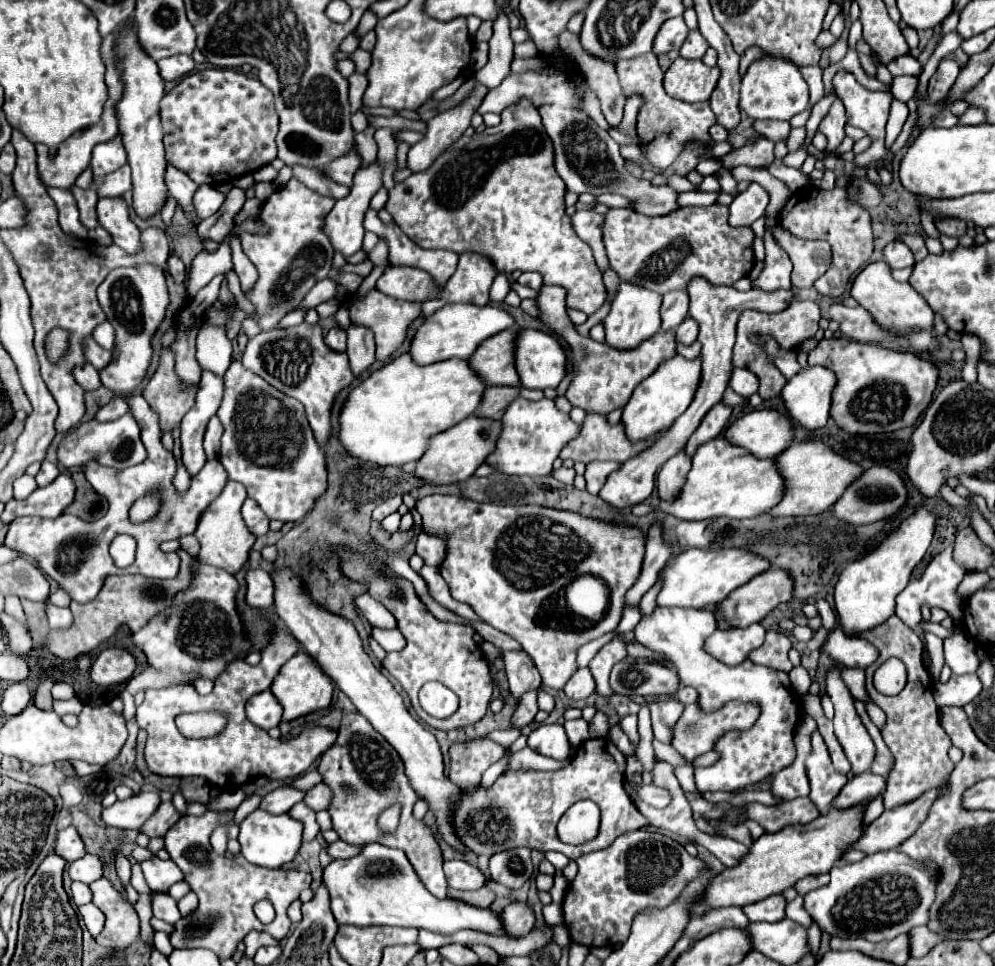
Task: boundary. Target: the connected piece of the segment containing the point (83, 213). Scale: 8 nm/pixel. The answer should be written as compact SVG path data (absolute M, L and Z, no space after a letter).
M73 184L69 190L71 190L71 194L73 194L75 200L77 200L81 224L83 224L87 230L97 228L97 226L99 226L99 224L97 224L97 214L95 214L95 204L97 204L97 200L99 200L97 192L93 192L93 188L85 188L85 190L83 190L83 188L77 188L75 184Z

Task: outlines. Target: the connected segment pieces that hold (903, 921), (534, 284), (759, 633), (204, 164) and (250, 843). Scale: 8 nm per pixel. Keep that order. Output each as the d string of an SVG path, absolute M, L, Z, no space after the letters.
M885 850L885 852L869 854L861 862L841 864L841 866L833 868L831 882L805 896L805 910L819 924L819 928L827 930L831 936L865 938L869 942L893 940L895 936L929 922L929 908L935 902L937 878L939 878L939 870L933 862L913 860L899 850Z
M523 272L523 274L519 276L519 284L531 286L531 288L539 290L539 288L543 286L543 276L541 276L539 272Z
M753 624L749 628L733 628L729 632L717 630L713 636L707 638L705 650L713 654L719 662L737 666L747 656L757 650L765 642L765 628L761 624Z
M207 68L187 74L173 90L161 98L161 124L167 162L185 172L193 182L221 186L245 174L251 174L277 158L275 136L279 116L273 106L273 94L257 80L233 68Z
M257 808L253 814L249 814L245 818L245 822L241 822L239 828L241 828L241 832L239 832L241 854L257 866L279 868L283 864L289 864L301 848L303 824L299 820L291 818L289 814L269 814L265 810Z

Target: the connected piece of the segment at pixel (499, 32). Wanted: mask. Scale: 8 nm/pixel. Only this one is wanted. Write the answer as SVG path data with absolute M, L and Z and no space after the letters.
M501 12L501 16L495 20L493 36L489 40L489 62L475 72L475 78L483 86L493 90L505 80L505 76L511 74L511 60L513 60L513 40L509 36L509 20Z

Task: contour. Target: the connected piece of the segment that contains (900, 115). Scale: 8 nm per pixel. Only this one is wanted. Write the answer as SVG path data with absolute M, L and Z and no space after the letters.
M893 98L891 102L891 110L889 110L889 122L887 122L887 138L885 138L885 148L889 150L891 144L895 142L895 138L899 136L905 120L909 116L909 110L903 102L899 102L897 98Z

